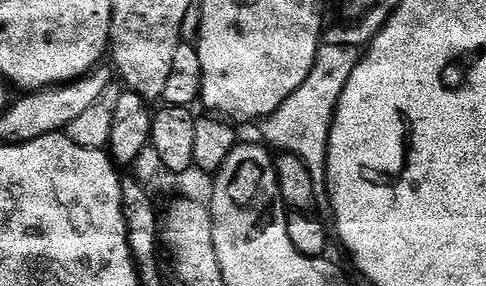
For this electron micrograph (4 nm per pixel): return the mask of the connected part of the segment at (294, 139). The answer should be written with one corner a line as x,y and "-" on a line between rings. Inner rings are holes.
320,43
313,70
309,70
309,78
305,78
303,85
293,90
289,98
285,98
285,102
276,112
269,114
257,124
260,134
264,136
262,139
272,149
295,155
308,167
309,175
313,178
313,186
319,190
327,187
327,151
335,111
345,90
345,82
349,82
353,70
357,70
360,55
360,49
353,46

